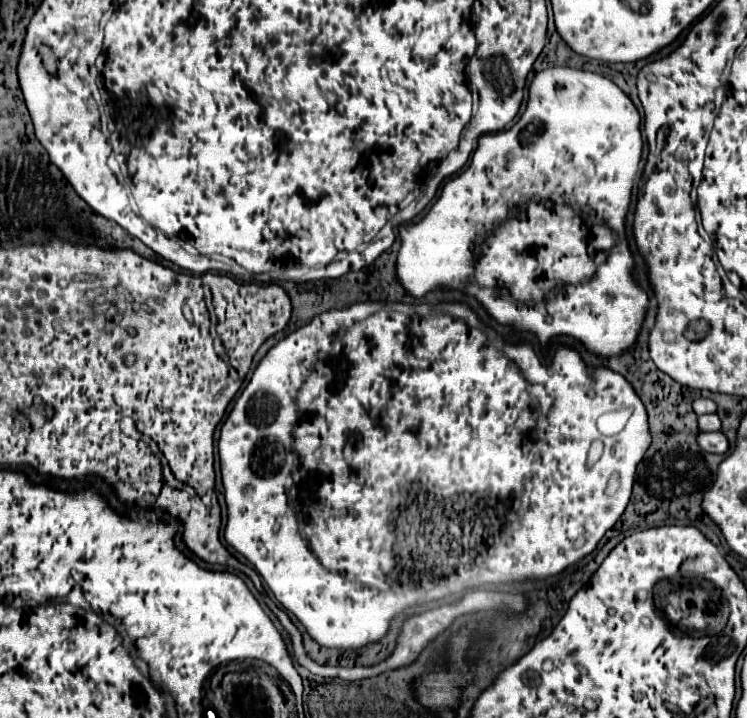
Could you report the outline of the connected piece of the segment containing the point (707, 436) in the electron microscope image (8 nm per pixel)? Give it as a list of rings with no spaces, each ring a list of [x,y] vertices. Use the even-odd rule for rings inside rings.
[[[701,432],[699,444],[705,452],[715,452],[715,454],[725,454],[729,450],[729,440],[725,438],[723,432]]]

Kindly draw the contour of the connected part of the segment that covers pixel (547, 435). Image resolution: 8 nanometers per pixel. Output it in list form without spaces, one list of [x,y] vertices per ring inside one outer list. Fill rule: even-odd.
[[[369,301],[369,302],[361,302],[361,303],[355,303],[355,304],[353,304],[353,305],[351,305],[351,306],[350,306],[350,307],[349,307],[349,308],[347,308],[347,310],[331,310],[331,312],[323,312],[323,314],[319,314],[319,316],[315,316],[315,318],[313,318],[313,320],[311,320],[311,324],[307,324],[307,326],[303,326],[303,328],[299,328],[299,330],[295,330],[295,332],[293,332],[293,334],[291,334],[291,336],[287,336],[287,338],[285,338],[285,340],[281,340],[281,342],[279,342],[279,344],[277,344],[277,346],[273,346],[273,348],[271,348],[271,350],[269,350],[269,352],[267,352],[267,354],[265,354],[265,358],[263,358],[263,360],[261,360],[261,362],[259,362],[259,366],[257,366],[257,368],[255,368],[255,372],[253,372],[253,370],[250,370],[250,372],[248,372],[248,374],[247,374],[247,376],[246,376],[246,377],[245,377],[245,380],[244,380],[244,381],[243,381],[243,384],[242,384],[242,386],[241,386],[241,388],[240,388],[240,390],[239,390],[239,391],[238,391],[238,392],[237,392],[237,394],[236,394],[236,395],[235,395],[235,396],[234,396],[234,398],[233,398],[233,399],[232,399],[232,400],[231,400],[231,402],[230,402],[230,403],[229,403],[229,406],[228,406],[228,407],[227,407],[227,410],[226,410],[226,411],[225,411],[225,414],[224,414],[224,415],[225,415],[225,416],[224,416],[224,418],[223,418],[223,420],[222,420],[222,422],[221,422],[221,423],[220,423],[220,424],[219,424],[219,425],[218,425],[218,426],[217,426],[217,428],[216,428],[216,429],[215,429],[215,434],[214,434],[214,436],[213,436],[213,438],[214,438],[214,456],[215,456],[215,462],[214,462],[214,469],[215,469],[215,477],[216,477],[216,479],[215,479],[215,480],[216,480],[216,484],[215,484],[215,490],[216,490],[216,493],[217,493],[217,496],[218,496],[218,497],[217,497],[217,499],[218,499],[218,502],[219,502],[219,505],[220,505],[220,508],[221,508],[221,529],[220,529],[220,532],[219,532],[219,538],[220,538],[220,540],[221,540],[221,543],[222,543],[222,544],[223,544],[223,545],[224,545],[224,546],[225,546],[225,547],[226,547],[226,548],[227,548],[227,549],[228,549],[228,551],[229,551],[229,552],[230,552],[230,553],[231,553],[231,554],[232,554],[232,555],[233,555],[233,556],[235,556],[235,557],[236,557],[236,558],[237,558],[237,559],[238,559],[238,560],[239,560],[239,561],[241,561],[241,562],[243,562],[243,563],[248,563],[248,560],[249,560],[249,562],[253,562],[253,566],[255,566],[255,570],[257,570],[257,572],[259,572],[259,574],[261,574],[261,576],[263,576],[263,580],[265,580],[265,582],[267,582],[267,586],[269,586],[269,588],[271,588],[271,590],[273,590],[273,594],[275,594],[275,598],[277,598],[277,600],[279,600],[279,602],[281,602],[281,604],[283,604],[283,606],[285,606],[285,608],[287,608],[287,610],[289,610],[289,612],[291,612],[291,614],[290,614],[290,615],[289,615],[289,617],[290,617],[290,618],[291,618],[291,620],[292,620],[292,622],[293,622],[293,623],[294,623],[294,624],[295,624],[295,625],[296,625],[296,626],[297,626],[297,628],[299,628],[299,630],[300,630],[300,631],[301,631],[301,633],[302,633],[302,636],[303,636],[303,644],[304,644],[304,648],[305,648],[305,644],[307,644],[307,642],[309,642],[309,635],[308,635],[308,633],[307,633],[307,632],[309,632],[309,634],[311,634],[311,636],[313,636],[313,638],[315,638],[315,640],[317,640],[317,642],[319,642],[319,644],[321,644],[321,646],[327,646],[327,648],[343,648],[343,650],[357,650],[357,648],[361,648],[361,646],[367,646],[367,644],[371,644],[371,642],[377,642],[377,640],[379,640],[379,638],[383,638],[383,634],[387,634],[387,630],[389,630],[389,622],[391,622],[391,620],[393,620],[393,618],[395,618],[395,616],[397,616],[397,614],[399,614],[399,612],[407,612],[407,610],[409,610],[409,608],[411,608],[411,606],[417,606],[417,604],[423,604],[423,602],[433,602],[433,600],[441,600],[441,598],[453,598],[453,596],[459,596],[459,594],[463,594],[463,590],[467,590],[467,588],[475,588],[475,586],[483,586],[483,584],[499,584],[499,582],[505,582],[505,580],[509,580],[509,578],[517,578],[517,580],[523,580],[523,578],[547,578],[547,576],[551,576],[551,574],[559,574],[559,572],[561,572],[561,570],[565,570],[565,568],[567,568],[567,566],[571,566],[571,564],[575,564],[575,562],[577,562],[577,560],[581,560],[581,558],[583,558],[583,556],[587,556],[587,554],[591,554],[591,552],[593,552],[593,550],[595,550],[595,546],[597,546],[597,542],[599,542],[599,540],[601,540],[601,538],[603,538],[603,534],[605,534],[605,532],[607,532],[607,530],[609,530],[609,528],[611,528],[611,526],[613,526],[613,524],[615,524],[615,522],[617,522],[617,520],[619,520],[619,516],[621,516],[621,514],[623,514],[623,510],[625,510],[625,506],[627,506],[627,502],[629,502],[629,498],[631,498],[631,488],[633,488],[633,480],[635,480],[635,468],[637,468],[637,464],[639,464],[639,462],[641,462],[641,458],[643,458],[643,456],[645,456],[645,452],[647,452],[647,448],[649,448],[649,424],[647,424],[647,416],[645,416],[645,406],[643,406],[643,404],[641,404],[641,400],[639,400],[639,396],[637,396],[637,394],[633,394],[633,388],[629,388],[629,382],[627,382],[627,380],[625,380],[625,378],[623,378],[623,376],[619,376],[619,374],[617,374],[617,372],[613,372],[613,370],[609,370],[609,368],[591,368],[591,366],[587,366],[587,364],[585,364],[585,362],[583,362],[583,360],[581,360],[581,356],[579,356],[579,352],[575,352],[575,350],[573,350],[573,348],[565,348],[565,346],[557,346],[557,348],[555,348],[555,350],[553,350],[553,354],[551,354],[551,358],[547,358],[547,360],[545,360],[545,358],[543,358],[543,356],[541,356],[541,354],[537,354],[537,352],[535,352],[535,350],[533,350],[533,348],[531,348],[531,346],[529,346],[529,344],[506,344],[506,343],[505,343],[505,342],[506,342],[506,341],[505,341],[505,340],[507,340],[507,339],[506,339],[506,338],[504,338],[504,337],[502,337],[502,335],[499,335],[499,334],[498,334],[498,333],[496,333],[496,337],[497,337],[497,338],[491,338],[491,336],[489,336],[489,334],[491,334],[491,332],[487,332],[487,326],[481,326],[481,328],[475,328],[475,330],[471,330],[471,328],[469,328],[469,326],[467,326],[467,325],[470,325],[470,326],[473,326],[473,327],[474,327],[474,312],[475,312],[475,311],[474,311],[474,310],[472,310],[472,309],[471,309],[471,308],[470,308],[470,307],[469,307],[469,306],[467,306],[467,305],[466,305],[466,304],[465,304],[465,303],[461,303],[461,302],[453,302],[453,303],[451,303],[451,316],[449,316],[449,314],[443,314],[443,310],[441,310],[441,308],[443,308],[443,304],[441,304],[441,306],[437,306],[437,308],[433,308],[433,310],[435,310],[435,312],[437,312],[437,314],[435,314],[435,316],[433,316],[433,314],[431,314],[431,316],[425,316],[425,318],[423,318],[423,314],[421,314],[421,310],[419,310],[419,316],[405,316],[405,314],[401,314],[401,312],[387,312],[387,310],[381,310],[381,312],[377,312],[377,314],[373,314],[373,313],[374,313],[374,312],[375,312],[375,311],[376,311],[376,310],[374,310],[374,302],[373,302],[373,301]],[[337,334],[341,334],[341,336],[339,336],[339,340],[337,340],[337,344],[335,344],[335,348],[333,348],[333,342],[334,342],[334,338],[335,338],[335,336],[337,336]],[[491,340],[500,340],[500,344],[501,344],[501,348],[502,348],[502,350],[497,350],[497,348],[495,348],[495,346],[493,346],[493,344],[491,344]],[[531,396],[533,396],[533,400],[541,400],[541,408],[537,408],[537,412],[535,412],[535,410],[533,410],[533,408],[531,408]],[[623,408],[629,408],[629,410],[631,410],[631,418],[629,418],[629,422],[627,422],[627,424],[625,424],[625,428],[623,428],[623,430],[621,430],[621,432],[619,432],[619,434],[615,434],[615,436],[603,436],[603,434],[599,434],[599,432],[597,432],[597,418],[599,418],[599,416],[601,416],[601,414],[603,414],[603,412],[611,412],[611,410],[623,410]],[[592,446],[593,446],[593,447],[594,447],[594,458],[588,458],[588,457],[589,457],[589,453],[592,453],[592,450],[591,450],[591,448],[592,448]],[[529,448],[531,448],[531,450],[532,450],[532,451],[533,451],[533,452],[534,452],[534,460],[533,460],[533,461],[534,461],[534,462],[533,462],[533,463],[532,463],[532,464],[535,464],[535,472],[533,472],[533,474],[535,474],[535,476],[533,476],[533,480],[529,480],[529,488],[525,488],[525,500],[521,500],[521,502],[519,502],[519,498],[521,498],[521,492],[523,492],[523,482],[525,482],[525,476],[527,476],[527,466],[529,466],[529,462],[531,462],[531,452],[529,452]]]

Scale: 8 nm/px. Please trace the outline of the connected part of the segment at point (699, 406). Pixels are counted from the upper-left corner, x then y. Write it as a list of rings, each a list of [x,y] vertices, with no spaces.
[[[699,398],[693,402],[693,410],[701,416],[701,414],[711,414],[711,412],[717,412],[717,404],[709,398]]]

